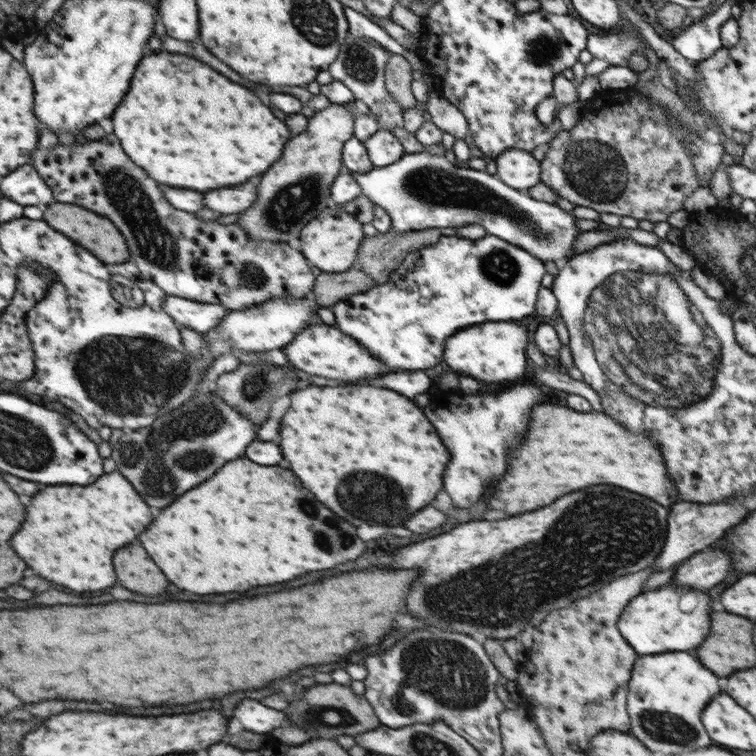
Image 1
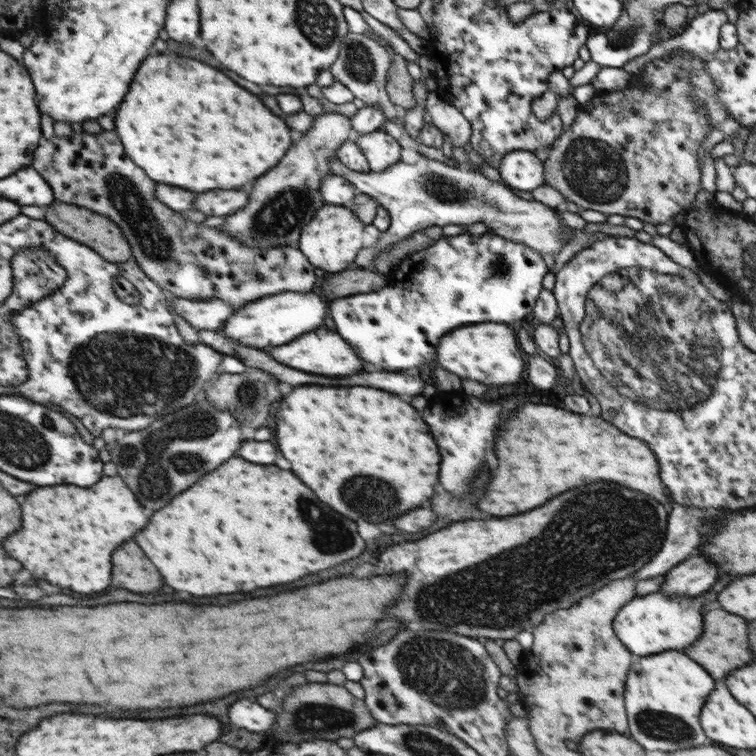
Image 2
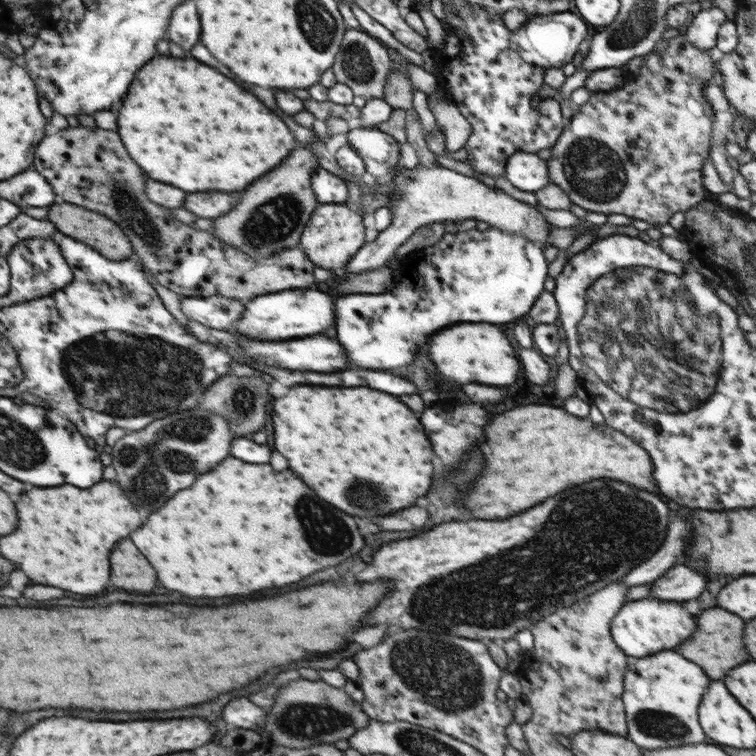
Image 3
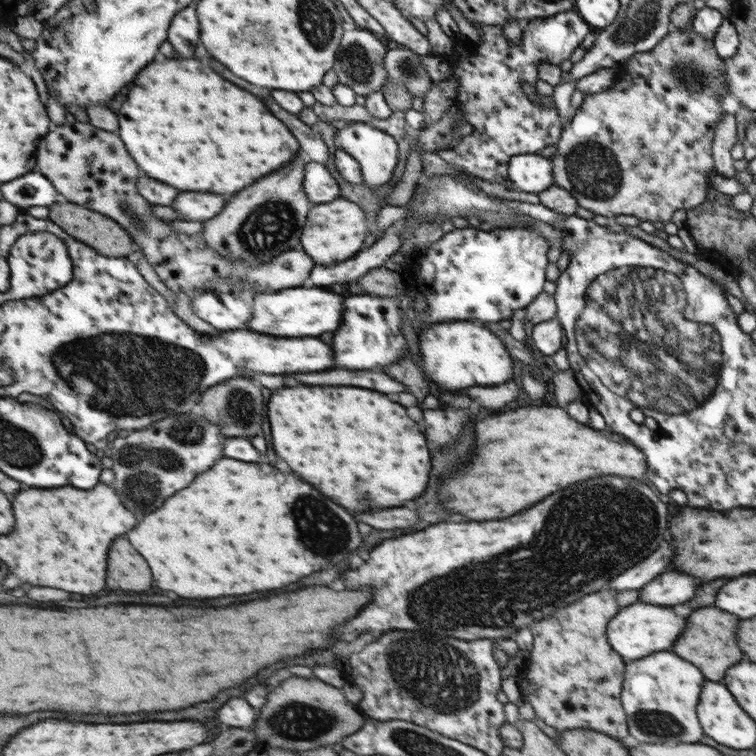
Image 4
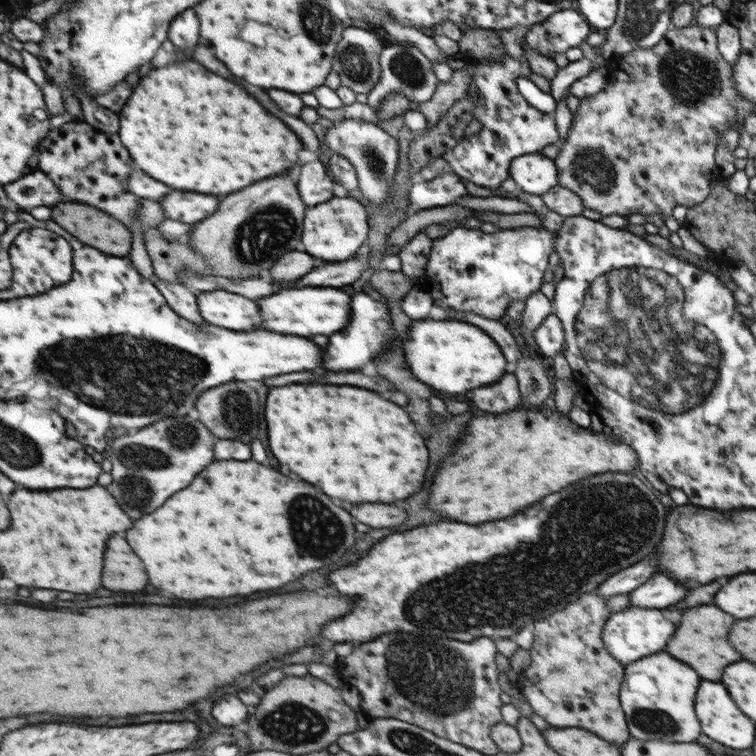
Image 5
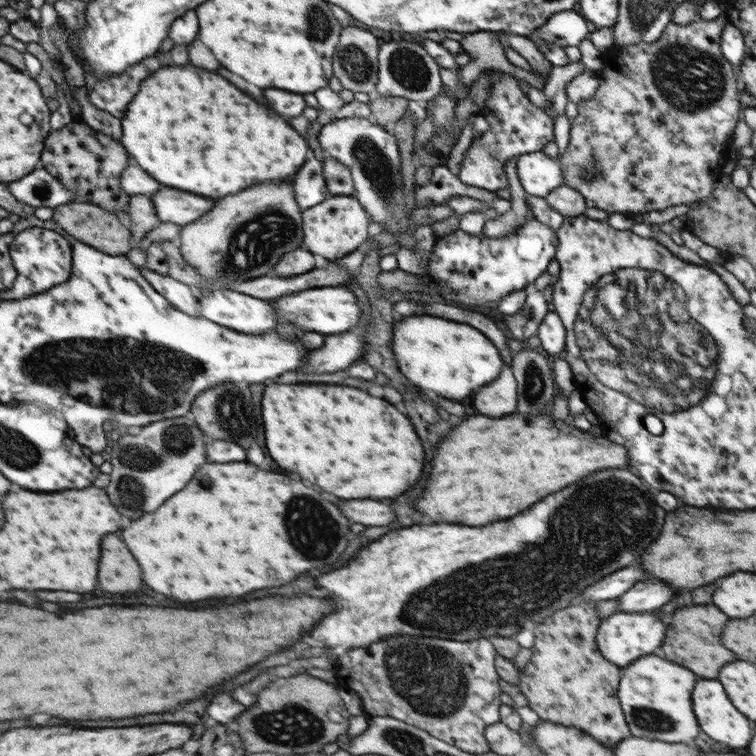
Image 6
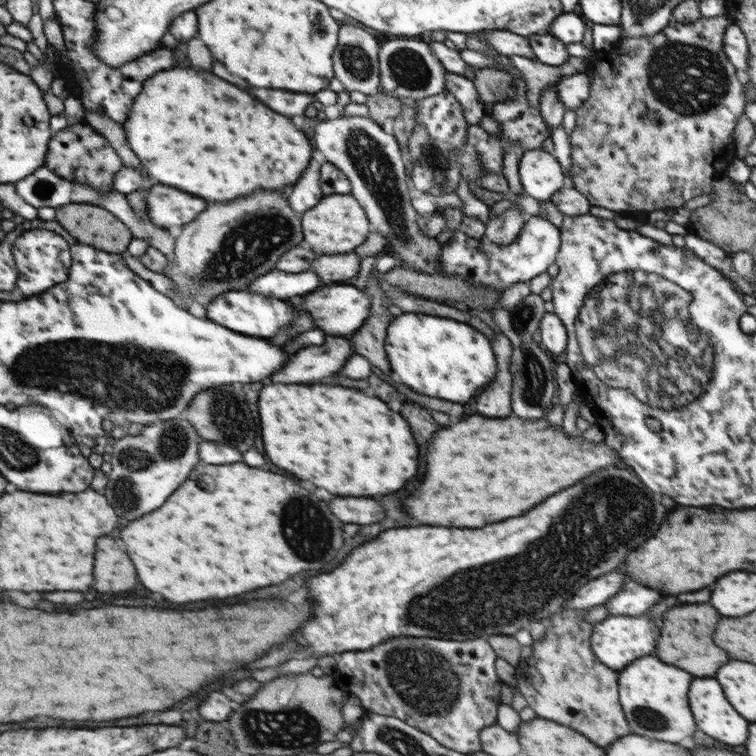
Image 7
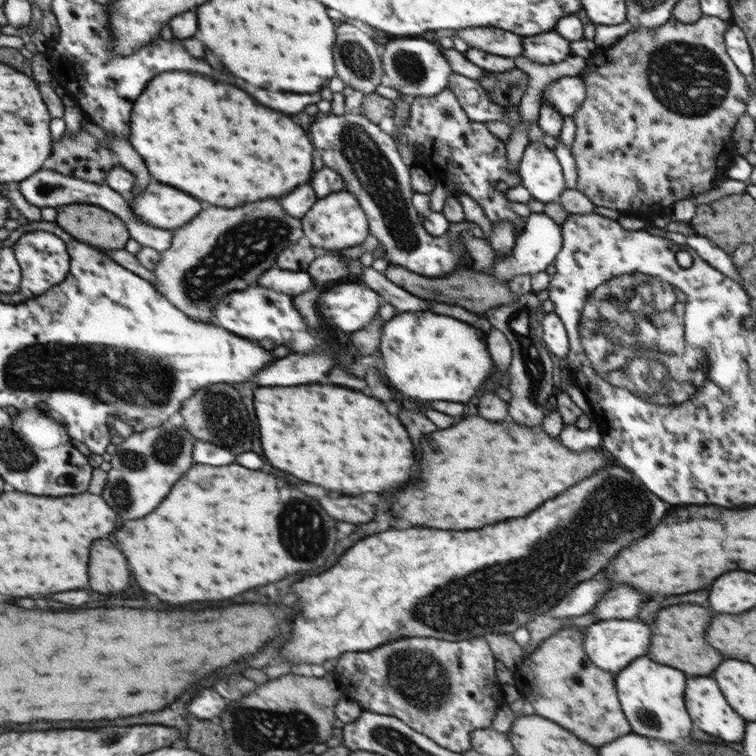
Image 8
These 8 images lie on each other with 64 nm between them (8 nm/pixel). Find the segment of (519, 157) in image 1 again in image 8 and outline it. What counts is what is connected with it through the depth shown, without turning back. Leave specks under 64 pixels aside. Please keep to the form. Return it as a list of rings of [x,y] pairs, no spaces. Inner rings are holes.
[[[541,140],[528,141],[516,173],[520,178],[520,185],[530,196],[550,207],[565,191],[561,167],[557,164],[554,152],[547,150]]]

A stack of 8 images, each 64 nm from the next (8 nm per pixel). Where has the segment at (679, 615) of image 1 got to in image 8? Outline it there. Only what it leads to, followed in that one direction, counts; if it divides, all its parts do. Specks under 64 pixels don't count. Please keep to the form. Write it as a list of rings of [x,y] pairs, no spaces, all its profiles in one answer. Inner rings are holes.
[[[637,617],[631,620],[609,619],[596,620],[589,626],[584,627],[584,651],[599,668],[610,673],[617,673],[629,666],[637,656],[643,656],[649,646],[649,626],[643,624]]]

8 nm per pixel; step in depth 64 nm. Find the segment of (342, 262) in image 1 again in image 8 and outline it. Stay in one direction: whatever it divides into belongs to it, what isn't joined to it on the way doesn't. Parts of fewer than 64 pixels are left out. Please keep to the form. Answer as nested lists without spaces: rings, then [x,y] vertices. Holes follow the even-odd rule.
[[[340,190],[320,198],[302,218],[305,236],[309,236],[309,240],[313,242],[313,246],[317,246],[317,250],[336,252],[363,242],[363,238],[370,232],[367,232],[366,214],[363,214],[361,206],[357,206],[357,201],[358,199],[352,193]]]

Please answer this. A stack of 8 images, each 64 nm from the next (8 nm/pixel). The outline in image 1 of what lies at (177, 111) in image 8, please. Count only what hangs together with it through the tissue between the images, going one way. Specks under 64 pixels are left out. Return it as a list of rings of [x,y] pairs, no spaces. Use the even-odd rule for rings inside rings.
[[[175,52],[143,58],[127,100],[123,100],[119,112],[115,112],[111,119],[113,133],[119,136],[123,150],[135,160],[135,164],[151,172],[151,176],[163,184],[193,188],[199,192],[243,184],[267,172],[279,160],[291,138],[285,122],[281,122],[255,92],[231,82],[205,62]]]

